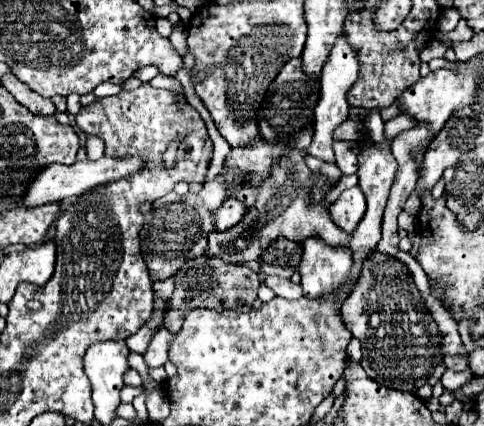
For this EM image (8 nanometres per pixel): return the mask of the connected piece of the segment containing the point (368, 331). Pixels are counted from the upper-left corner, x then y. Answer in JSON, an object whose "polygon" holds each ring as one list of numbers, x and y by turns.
{"polygon":[[370,251,370,255,364,259,360,279,356,281,352,293,348,295,348,301,342,305,342,317,346,329,360,339,362,343,362,367,364,371,374,379,380,381,386,387,398,389,398,391,416,391,424,383,428,383,434,367,442,363,442,335,438,335,438,325,432,319,432,313,426,309,424,299,408,271,408,267,396,257,388,257,380,251]]}

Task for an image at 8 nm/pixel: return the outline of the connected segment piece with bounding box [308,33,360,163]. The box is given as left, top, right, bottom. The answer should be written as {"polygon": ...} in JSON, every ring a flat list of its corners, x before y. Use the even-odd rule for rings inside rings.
{"polygon":[[340,33,340,37,336,37,336,43,330,51,330,57,322,69,322,77,320,77,320,83,322,83,322,95,320,95,320,101,314,109,314,141,312,145,308,147,308,153,324,163,336,163,334,159,334,149,332,149,332,131,348,119,348,111,350,111,350,105,348,105,348,89,356,83,356,77,358,77,358,69,360,69,360,61,356,59,356,49,352,49,352,45,348,45,348,39,344,37,344,33]]}

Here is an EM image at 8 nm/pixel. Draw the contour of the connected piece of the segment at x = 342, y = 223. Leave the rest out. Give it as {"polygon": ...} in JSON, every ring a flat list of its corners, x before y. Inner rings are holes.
{"polygon":[[360,187,346,189,330,205,330,217,332,217,332,221,340,229,344,229,348,233,352,233,358,227,358,223,362,221,364,213,366,213,366,197,364,197,364,193,362,193]]}

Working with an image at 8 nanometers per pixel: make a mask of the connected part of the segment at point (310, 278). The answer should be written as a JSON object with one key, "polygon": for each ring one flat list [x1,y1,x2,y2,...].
{"polygon":[[312,237,304,241,304,259,298,267,304,297,318,299,340,293,350,285,352,251,330,249,324,241]]}

